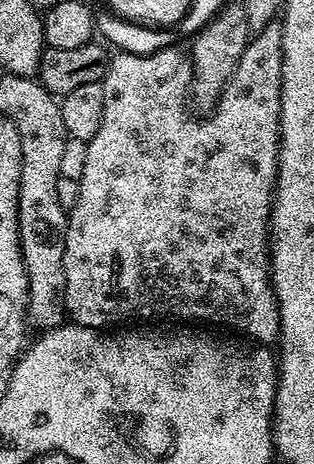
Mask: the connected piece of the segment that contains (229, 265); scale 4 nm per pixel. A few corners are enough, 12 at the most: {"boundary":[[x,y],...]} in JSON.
{"boundary":[[282,27],[207,121],[115,52],[68,211],[69,320],[278,340]]}

